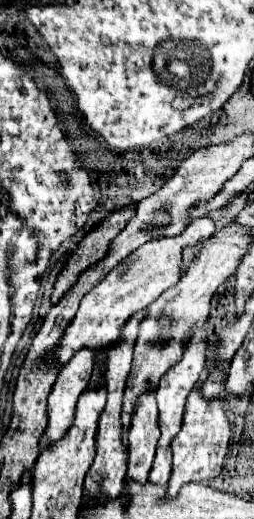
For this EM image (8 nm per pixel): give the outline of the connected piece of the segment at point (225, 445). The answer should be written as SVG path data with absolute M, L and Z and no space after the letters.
M195 385L195 389L187 397L185 405L185 417L183 417L183 429L171 443L173 449L173 473L169 479L167 497L177 495L181 485L185 483L205 483L221 473L223 459L229 453L229 439L231 439L231 423L225 411L223 401L207 401L201 395L201 385Z

